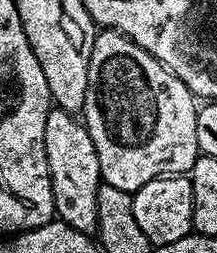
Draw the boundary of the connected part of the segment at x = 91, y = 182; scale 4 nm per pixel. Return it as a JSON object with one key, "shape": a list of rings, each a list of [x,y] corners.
{"shape":[[[58,108],[48,110],[45,120],[45,156],[51,173],[53,204],[58,221],[69,224],[69,228],[77,228],[77,232],[82,234],[94,235],[97,224],[97,192],[103,182],[103,173],[101,160],[97,160],[97,148],[93,148],[93,140],[89,136],[87,127],[76,115]]]}

